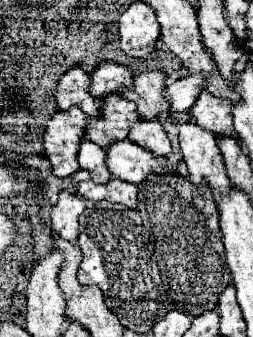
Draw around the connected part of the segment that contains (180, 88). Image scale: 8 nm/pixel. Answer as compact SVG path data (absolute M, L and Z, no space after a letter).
M190 74L166 88L166 98L170 98L172 112L184 112L194 106L200 92L206 90L206 76L204 74Z

